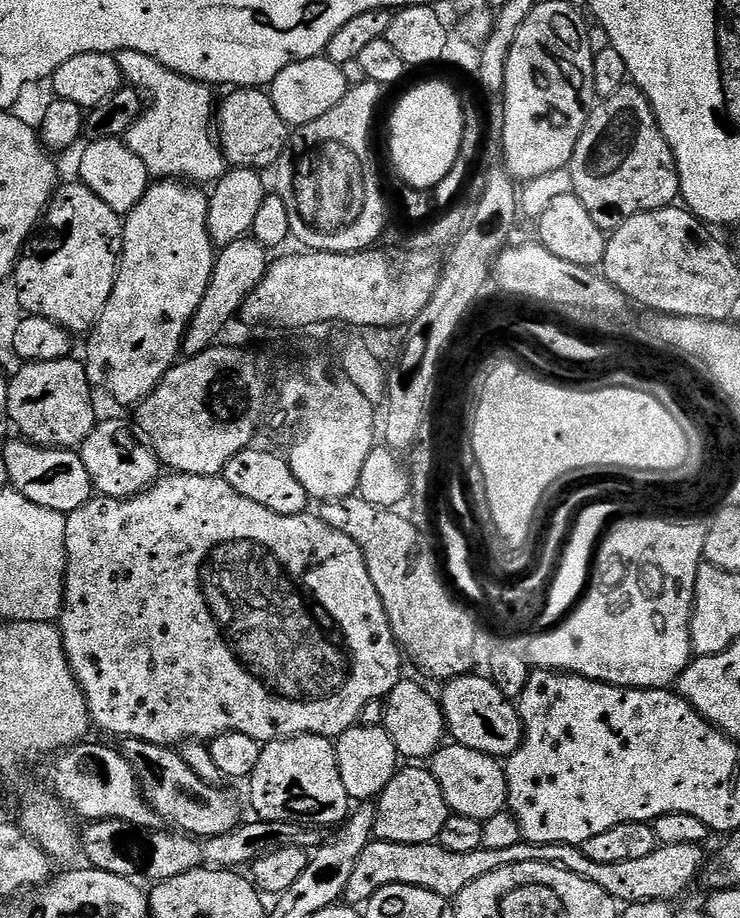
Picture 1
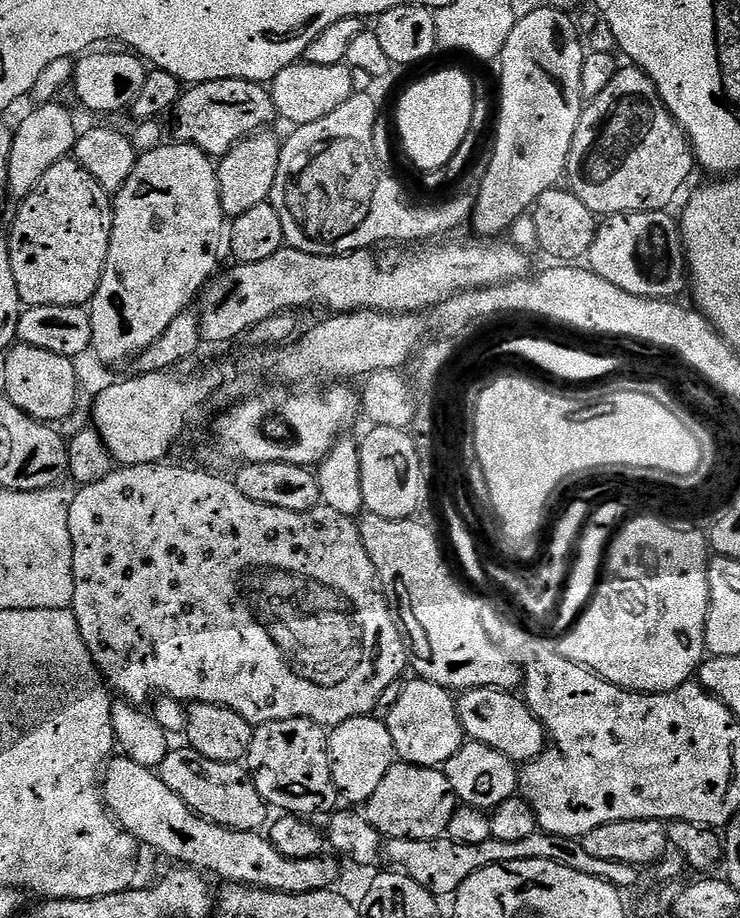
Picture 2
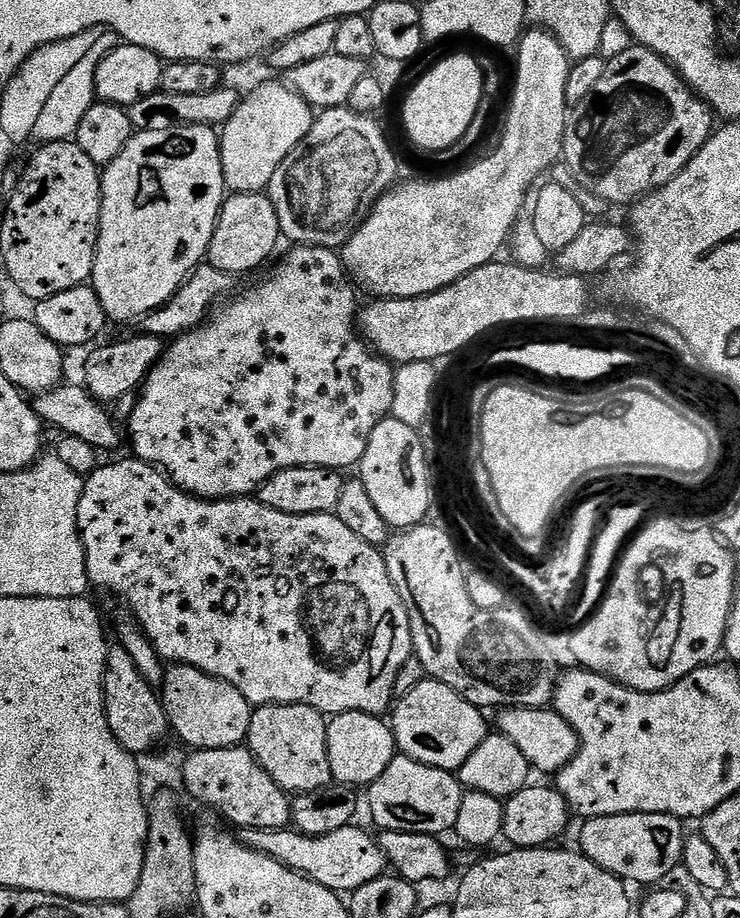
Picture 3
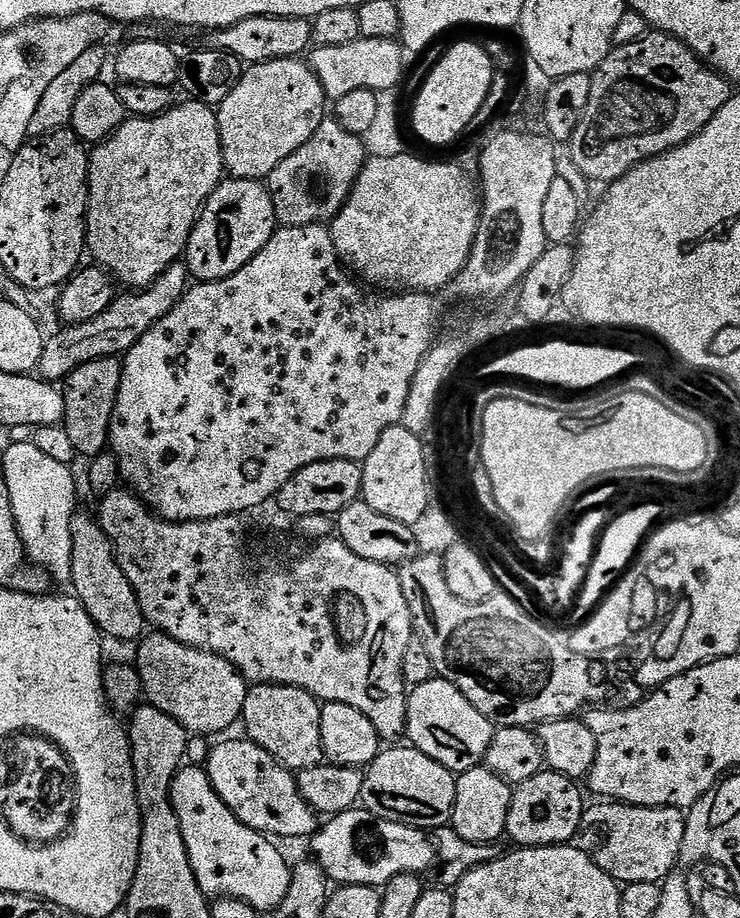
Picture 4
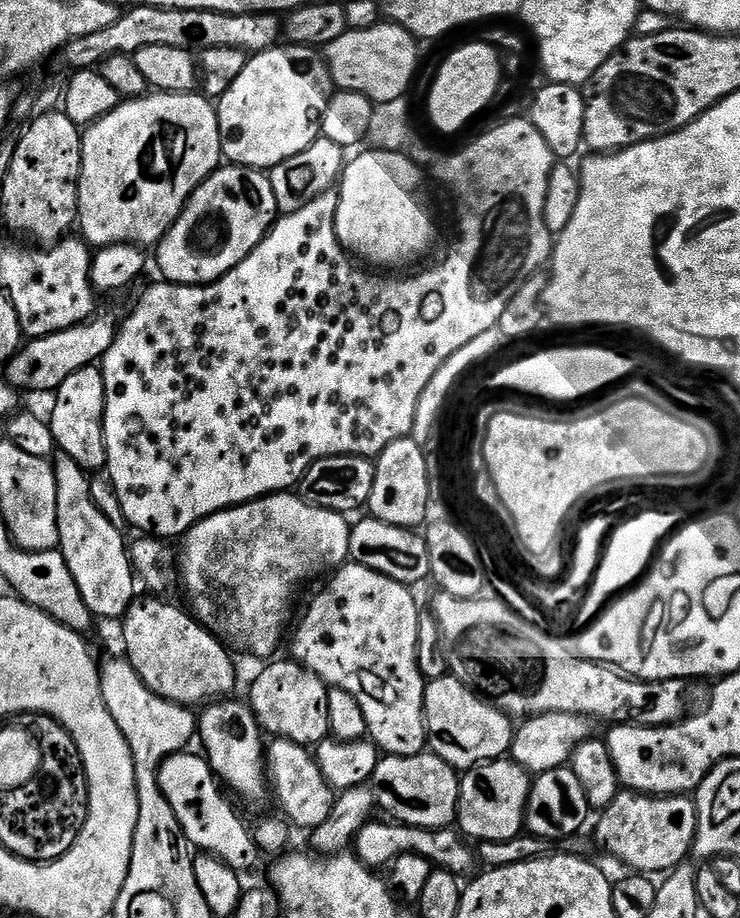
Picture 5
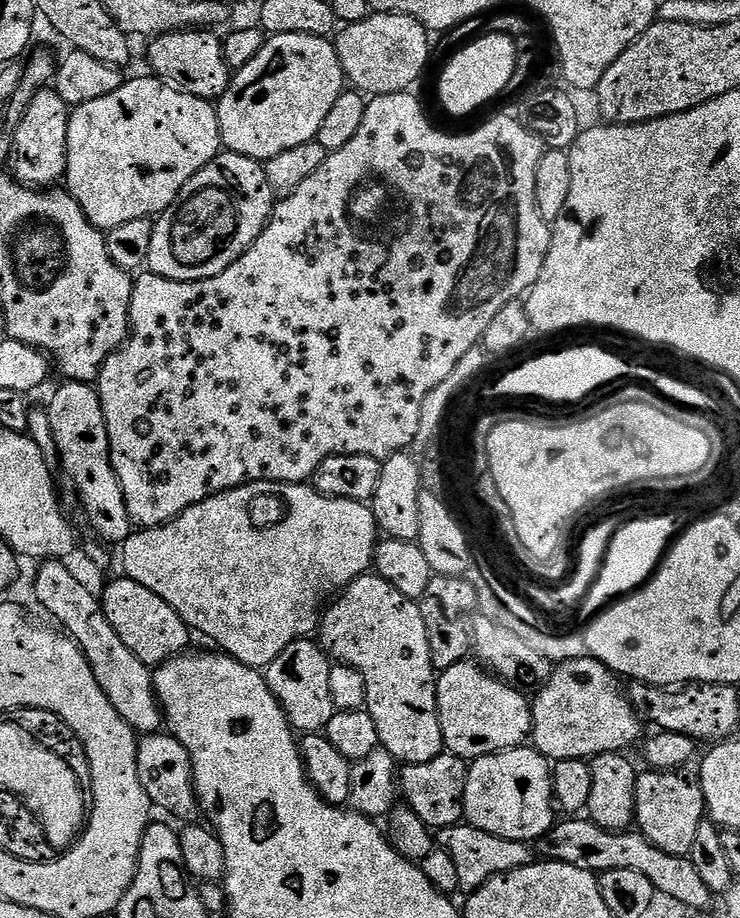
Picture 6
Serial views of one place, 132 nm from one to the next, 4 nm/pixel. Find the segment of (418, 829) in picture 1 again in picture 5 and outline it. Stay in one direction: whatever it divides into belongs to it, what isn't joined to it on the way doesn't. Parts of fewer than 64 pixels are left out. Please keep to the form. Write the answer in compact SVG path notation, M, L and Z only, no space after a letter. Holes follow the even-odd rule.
M385 755L374 770L370 787L377 805L392 812L393 821L412 828L446 828L455 825L460 811L460 776L440 756Z

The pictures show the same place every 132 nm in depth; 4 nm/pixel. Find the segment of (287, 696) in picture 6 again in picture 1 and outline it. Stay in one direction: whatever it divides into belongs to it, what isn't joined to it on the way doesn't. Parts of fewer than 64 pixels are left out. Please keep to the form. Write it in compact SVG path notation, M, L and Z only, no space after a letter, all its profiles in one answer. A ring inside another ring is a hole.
M305 734L292 736L289 740L271 740L260 749L258 766L254 766L250 783L252 783L252 808L257 812L255 815L266 822L303 824L327 830L331 824L333 826L343 824L350 815L350 801L346 794L346 786L342 786L338 770L336 745L326 736Z

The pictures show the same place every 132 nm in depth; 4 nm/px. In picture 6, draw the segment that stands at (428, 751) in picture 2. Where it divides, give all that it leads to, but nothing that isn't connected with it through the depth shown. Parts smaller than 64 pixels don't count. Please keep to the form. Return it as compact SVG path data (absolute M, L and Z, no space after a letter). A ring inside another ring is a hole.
M461 662L443 669L436 682L438 714L442 726L444 747L451 755L461 756L466 762L477 760L479 756L489 756L504 752L508 748L521 747L532 735L532 706L529 697L517 690L511 683L489 674L479 663Z

